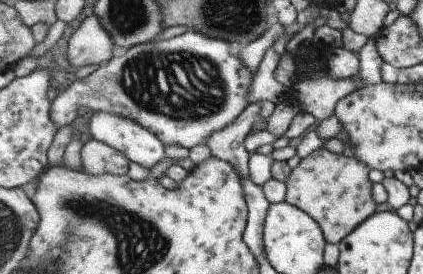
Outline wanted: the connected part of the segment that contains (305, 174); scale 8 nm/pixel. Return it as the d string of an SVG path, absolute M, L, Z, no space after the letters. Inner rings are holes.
M324 146L303 157L298 166L291 169L285 181L285 201L314 218L324 239L338 245L357 225L376 211L372 198L372 182L368 178L371 169L358 158L348 157L326 150Z

